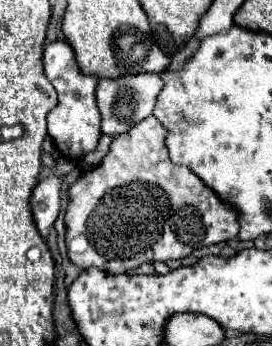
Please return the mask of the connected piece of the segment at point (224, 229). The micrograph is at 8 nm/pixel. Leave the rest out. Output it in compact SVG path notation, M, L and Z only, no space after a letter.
M151 115L145 121L131 127L113 139L105 159L79 175L67 191L67 213L65 213L65 243L69 259L81 267L97 267L109 273L127 273L137 269L141 263L151 261L175 261L187 257L193 249L229 241L239 235L239 213L233 205L221 201L191 169L173 165L165 145L167 129Z

